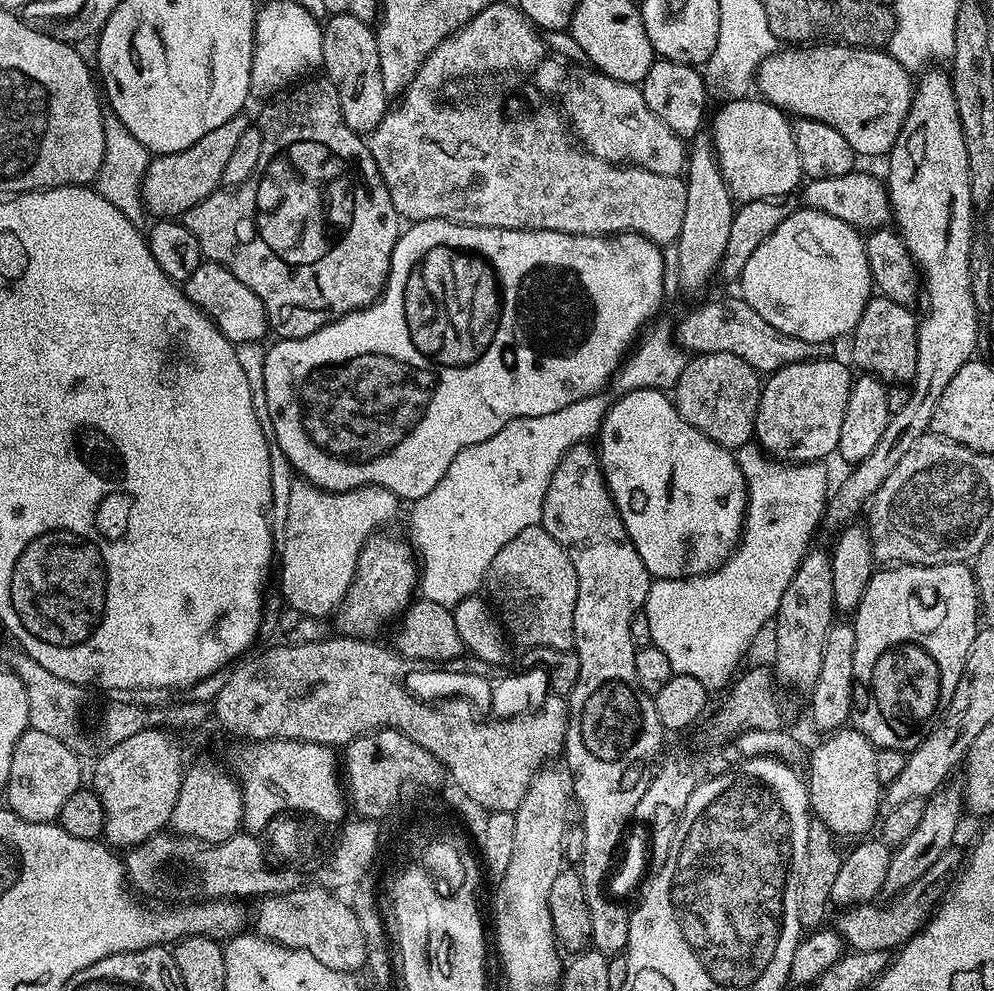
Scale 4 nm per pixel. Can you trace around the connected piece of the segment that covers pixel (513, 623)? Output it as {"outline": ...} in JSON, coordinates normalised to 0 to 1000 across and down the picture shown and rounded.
{"outline":[[[546,531],[525,535],[521,543],[513,543],[513,547],[501,555],[489,582],[489,601],[501,619],[510,641],[518,649],[520,646],[524,655],[576,657],[581,579],[577,579],[577,567],[573,567],[569,555],[565,555],[565,551],[549,539]]]}

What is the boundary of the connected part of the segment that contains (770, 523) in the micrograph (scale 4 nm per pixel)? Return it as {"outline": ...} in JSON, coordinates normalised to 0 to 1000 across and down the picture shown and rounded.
{"outline":[[[757,446],[743,453],[739,461],[748,479],[748,489],[753,491],[748,536],[744,539],[740,554],[723,573],[711,577],[709,581],[692,581],[688,585],[657,584],[646,615],[654,627],[656,653],[670,660],[677,679],[682,682],[694,680],[694,684],[702,684],[702,688],[706,688],[706,692],[713,696],[720,696],[728,689],[733,689],[732,684],[743,672],[753,649],[768,636],[772,626],[774,629],[780,623],[783,607],[787,607],[787,599],[791,599],[791,591],[795,591],[795,583],[799,583],[807,563],[818,548],[817,540],[821,532],[825,525],[827,529],[830,524],[835,499],[833,476],[828,467],[782,466]]]}

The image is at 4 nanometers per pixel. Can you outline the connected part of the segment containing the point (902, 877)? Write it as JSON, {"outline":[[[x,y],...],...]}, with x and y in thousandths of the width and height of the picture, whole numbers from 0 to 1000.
{"outline":[[[949,793],[938,803],[933,804],[928,817],[928,829],[920,834],[915,841],[915,846],[911,846],[898,859],[895,866],[895,878],[891,878],[891,890],[889,891],[889,900],[895,902],[904,902],[910,896],[914,896],[948,862],[959,855],[958,847],[962,844],[962,835],[966,831],[966,818],[971,818],[972,812],[965,794],[956,795]]]}

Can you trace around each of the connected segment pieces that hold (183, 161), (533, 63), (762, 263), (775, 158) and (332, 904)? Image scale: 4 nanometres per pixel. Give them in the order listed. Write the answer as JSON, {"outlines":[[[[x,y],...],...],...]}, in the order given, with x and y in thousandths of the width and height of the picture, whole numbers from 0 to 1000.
{"outlines":[[[[242,115],[231,119],[231,123],[219,127],[219,131],[211,131],[211,135],[199,139],[195,147],[187,147],[187,151],[153,159],[141,186],[141,198],[146,211],[152,217],[154,214],[154,219],[157,220],[181,220],[187,212],[218,194],[223,187],[223,176],[231,164],[231,158],[235,156],[239,142],[252,128],[252,121],[247,118],[248,116]]],[[[496,2],[493,6],[489,6],[489,10],[482,12],[472,24],[464,26],[456,36],[451,36],[438,48],[434,54],[429,59],[429,63],[425,63],[425,67],[421,71],[421,75],[416,75],[416,79],[410,84],[409,89],[406,90],[404,96],[401,98],[400,104],[402,106],[391,108],[390,113],[384,119],[384,123],[380,123],[380,127],[369,138],[368,144],[372,155],[376,159],[376,163],[382,173],[384,184],[388,188],[388,192],[392,196],[392,204],[396,204],[396,212],[398,217],[410,224],[418,224],[420,222],[456,222],[458,226],[472,226],[473,228],[481,228],[482,230],[508,230],[509,232],[547,232],[564,234],[565,236],[577,236],[578,238],[619,238],[622,234],[641,234],[644,238],[648,238],[651,242],[655,242],[661,248],[679,247],[680,242],[684,239],[686,232],[686,220],[690,216],[690,188],[684,178],[667,178],[666,176],[658,176],[649,170],[642,170],[639,168],[625,168],[623,165],[616,165],[612,161],[602,159],[597,153],[592,152],[591,149],[585,147],[577,140],[576,134],[573,132],[572,126],[569,124],[568,118],[565,116],[564,110],[552,98],[544,95],[539,90],[538,84],[535,80],[539,69],[549,59],[549,40],[546,35],[537,27],[534,20],[523,11],[518,3],[503,4],[503,2]]],[[[810,209],[796,214],[751,260],[742,290],[747,303],[775,329],[820,347],[856,337],[879,295],[866,235],[835,216]]],[[[768,99],[733,100],[728,103],[720,118],[715,118],[714,140],[720,151],[720,160],[724,162],[724,175],[730,184],[737,203],[762,202],[776,198],[792,198],[806,189],[809,173],[807,163],[803,163],[803,147],[799,147],[797,121],[784,109],[780,109]]],[[[317,894],[285,904],[267,904],[258,920],[257,943],[275,949],[283,957],[299,957],[313,963],[324,975],[332,975],[332,979],[361,982],[368,971],[368,950],[353,911],[345,912],[338,904],[341,903],[337,899]]]]}

